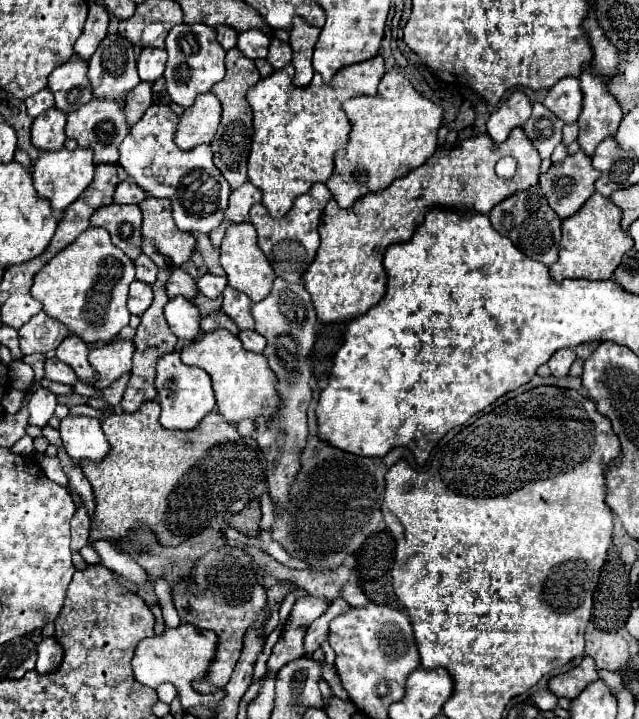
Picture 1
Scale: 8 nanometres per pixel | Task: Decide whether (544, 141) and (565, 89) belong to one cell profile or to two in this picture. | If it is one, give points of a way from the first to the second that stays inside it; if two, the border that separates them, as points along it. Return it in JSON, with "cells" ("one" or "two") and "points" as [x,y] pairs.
{"cells":"two","points":[[543,103],[543,105],[545,105],[547,109],[550,109],[559,119],[561,119],[561,121],[563,121],[564,124]]}

